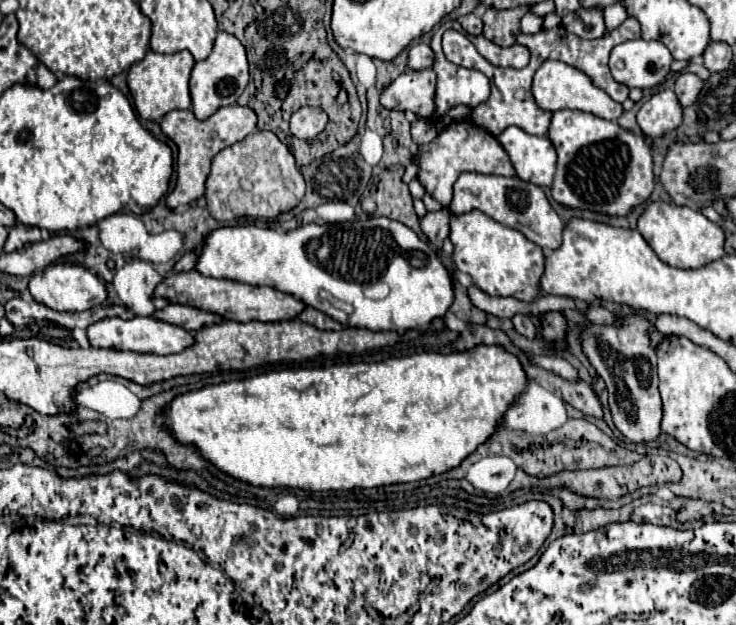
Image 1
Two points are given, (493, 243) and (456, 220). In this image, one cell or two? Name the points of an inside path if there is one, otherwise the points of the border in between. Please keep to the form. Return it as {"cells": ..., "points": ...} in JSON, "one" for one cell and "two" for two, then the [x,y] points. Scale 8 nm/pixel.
{"cells":"one","points":[[466,240]]}

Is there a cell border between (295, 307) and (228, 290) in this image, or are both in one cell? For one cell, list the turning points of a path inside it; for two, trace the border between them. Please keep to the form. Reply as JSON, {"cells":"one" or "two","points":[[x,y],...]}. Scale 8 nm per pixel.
{"cells":"one","points":[[259,301]]}

